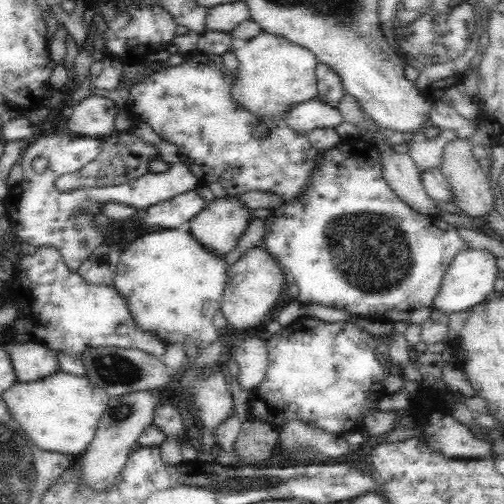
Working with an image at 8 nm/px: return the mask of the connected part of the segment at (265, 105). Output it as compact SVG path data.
M262 30L250 40L236 37L232 42L232 51L237 56L233 100L241 105L242 110L257 116L258 120L283 120L290 108L319 96L316 77L318 59L312 51L280 35Z

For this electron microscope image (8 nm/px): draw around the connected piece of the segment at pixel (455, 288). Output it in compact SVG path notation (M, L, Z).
M468 249L458 253L446 271L440 290L434 298L433 309L449 316L451 312L466 310L486 300L486 296L494 291L495 280L501 276L496 267L496 259L487 249Z

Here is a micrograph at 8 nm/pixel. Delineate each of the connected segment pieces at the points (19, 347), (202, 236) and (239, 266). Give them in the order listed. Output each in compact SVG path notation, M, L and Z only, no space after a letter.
M3 343L4 351L8 353L15 375L20 382L32 382L49 374L62 371L58 366L58 354L45 344Z
M236 197L215 198L186 225L208 251L224 258L248 226L250 209Z
M249 248L234 264L228 266L228 279L221 298L221 312L228 320L227 330L254 328L274 310L284 288L284 273L274 257L262 248Z

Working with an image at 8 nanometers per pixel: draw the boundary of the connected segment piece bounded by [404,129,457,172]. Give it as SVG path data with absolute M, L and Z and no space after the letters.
M442 129L442 134L432 138L432 140L414 137L412 140L404 142L404 144L410 147L407 154L410 155L414 164L421 172L426 172L426 170L441 166L442 151L444 151L446 144L450 140L455 140L456 138L456 132Z

